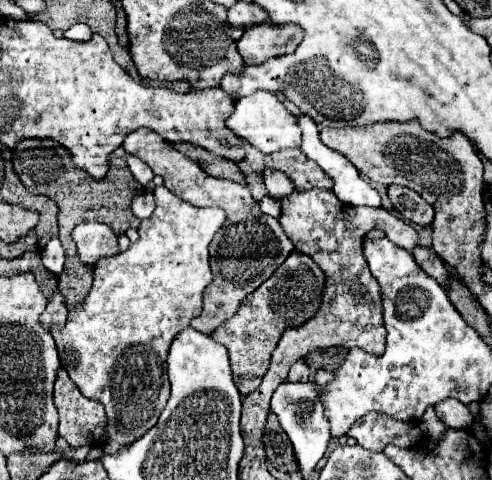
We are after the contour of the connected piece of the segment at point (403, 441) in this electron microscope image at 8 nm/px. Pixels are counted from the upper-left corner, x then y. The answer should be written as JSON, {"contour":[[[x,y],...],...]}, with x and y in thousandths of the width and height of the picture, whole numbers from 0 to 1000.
{"contour":[[[752,856],[707,894],[707,910],[720,910],[732,931],[752,940],[776,940],[789,923],[837,931],[854,919],[854,890],[846,881],[817,881],[780,860]]]}

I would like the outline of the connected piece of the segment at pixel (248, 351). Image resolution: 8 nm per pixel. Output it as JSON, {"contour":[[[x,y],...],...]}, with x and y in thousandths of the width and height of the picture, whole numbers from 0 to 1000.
{"contour":[[[593,523],[589,535],[557,565],[557,573],[537,585],[512,615],[488,631],[488,648],[459,673],[451,673],[435,694],[431,706],[451,715],[467,735],[476,794],[492,823],[504,823],[524,810],[545,756],[549,740],[561,727],[573,694],[585,681],[602,681],[634,665],[654,635],[654,606],[659,606],[659,569],[654,560],[618,527]]]}

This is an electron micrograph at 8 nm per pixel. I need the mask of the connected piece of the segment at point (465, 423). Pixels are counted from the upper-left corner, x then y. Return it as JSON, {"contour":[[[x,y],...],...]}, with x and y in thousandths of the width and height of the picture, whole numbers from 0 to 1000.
{"contour":[[[898,831],[898,840],[886,840],[882,848],[894,877],[915,894],[947,894],[963,881],[951,848],[927,831]]]}

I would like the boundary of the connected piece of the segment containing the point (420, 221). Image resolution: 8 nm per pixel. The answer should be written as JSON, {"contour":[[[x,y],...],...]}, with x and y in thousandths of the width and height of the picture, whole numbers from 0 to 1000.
{"contour":[[[793,385],[789,410],[801,427],[801,435],[829,460],[846,469],[874,469],[882,456],[882,435],[837,394],[817,385]]]}

